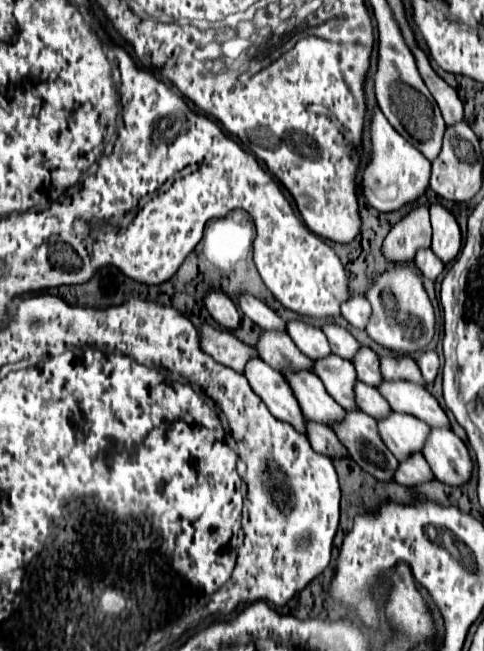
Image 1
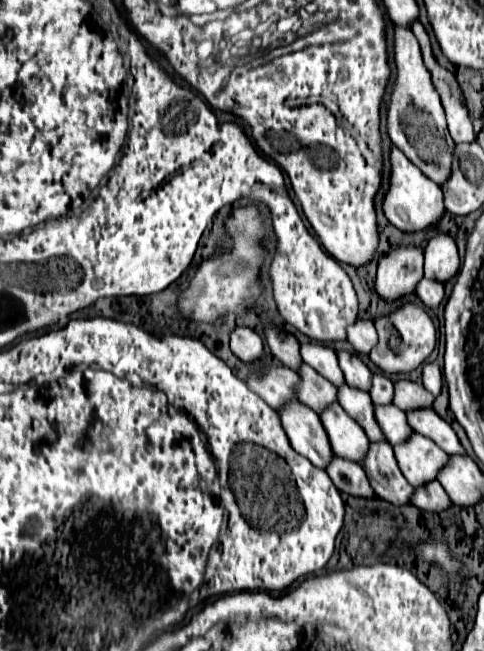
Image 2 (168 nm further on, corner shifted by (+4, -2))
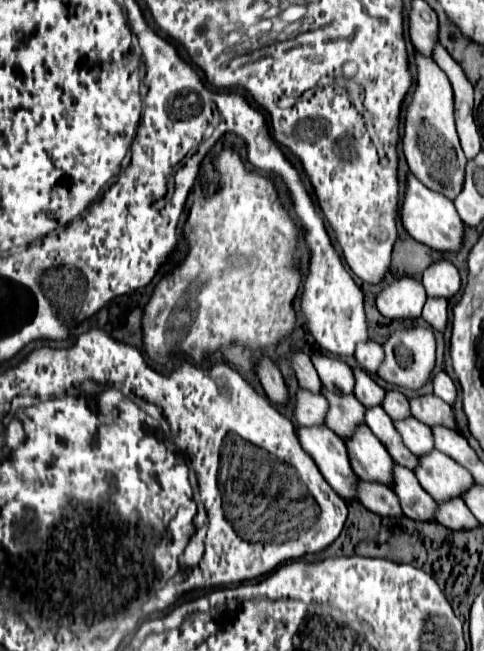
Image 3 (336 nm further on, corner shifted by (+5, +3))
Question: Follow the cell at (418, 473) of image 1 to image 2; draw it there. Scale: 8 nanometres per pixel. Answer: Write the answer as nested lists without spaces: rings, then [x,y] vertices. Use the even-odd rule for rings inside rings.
[[[431,481],[425,487],[415,489],[413,505],[417,505],[423,511],[445,511],[453,507],[453,501],[449,499],[439,481]]]

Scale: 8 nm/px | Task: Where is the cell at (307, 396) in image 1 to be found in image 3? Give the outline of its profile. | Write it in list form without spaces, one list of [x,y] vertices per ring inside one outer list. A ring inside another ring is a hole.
[[[358,424],[350,438],[344,438],[350,466],[358,478],[372,478],[392,486],[392,458],[384,450],[384,444],[368,430],[366,424]]]

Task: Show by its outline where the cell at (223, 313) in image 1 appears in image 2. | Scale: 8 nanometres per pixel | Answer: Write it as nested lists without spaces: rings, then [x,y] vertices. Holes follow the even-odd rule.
[[[237,327],[231,333],[231,351],[243,363],[255,363],[263,359],[263,341],[253,329]]]

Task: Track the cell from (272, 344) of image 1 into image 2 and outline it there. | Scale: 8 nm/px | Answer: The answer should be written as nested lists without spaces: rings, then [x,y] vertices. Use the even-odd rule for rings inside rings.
[[[303,363],[299,369],[299,377],[301,383],[297,387],[297,395],[301,403],[311,407],[315,413],[325,411],[325,405],[329,407],[329,403],[337,403],[337,387],[329,383],[325,377],[317,375],[313,367]]]

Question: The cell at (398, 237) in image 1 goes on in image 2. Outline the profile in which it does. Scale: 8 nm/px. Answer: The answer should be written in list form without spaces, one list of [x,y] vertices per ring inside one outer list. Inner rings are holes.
[[[393,249],[379,259],[375,291],[381,299],[393,303],[401,297],[413,295],[417,283],[423,279],[423,251],[421,249]]]

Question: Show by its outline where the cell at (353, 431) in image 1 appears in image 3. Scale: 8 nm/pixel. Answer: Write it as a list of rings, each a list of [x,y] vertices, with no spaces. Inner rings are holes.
[[[394,464],[392,468],[392,490],[400,500],[402,512],[412,520],[434,520],[432,510],[436,508],[434,498],[416,482],[410,468]]]

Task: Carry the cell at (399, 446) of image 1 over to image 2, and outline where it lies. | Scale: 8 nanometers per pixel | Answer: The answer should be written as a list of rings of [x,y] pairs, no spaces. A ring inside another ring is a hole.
[[[413,433],[407,443],[395,445],[393,451],[401,473],[413,487],[421,487],[421,483],[437,479],[441,467],[449,461],[449,455],[443,449],[419,433]]]

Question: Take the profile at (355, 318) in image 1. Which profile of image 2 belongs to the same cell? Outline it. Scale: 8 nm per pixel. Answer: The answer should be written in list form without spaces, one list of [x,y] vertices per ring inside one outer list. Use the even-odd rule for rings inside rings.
[[[359,317],[355,325],[347,329],[347,341],[353,345],[353,349],[359,355],[369,355],[371,349],[377,345],[377,331],[371,321],[365,321]]]

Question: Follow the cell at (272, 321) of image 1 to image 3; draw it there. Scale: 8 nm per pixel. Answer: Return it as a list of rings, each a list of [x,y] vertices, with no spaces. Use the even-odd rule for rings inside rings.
[[[296,350],[294,356],[292,356],[292,368],[294,368],[294,374],[298,378],[298,384],[304,386],[306,390],[316,390],[320,392],[320,378],[310,362],[310,356],[304,354],[302,350]]]

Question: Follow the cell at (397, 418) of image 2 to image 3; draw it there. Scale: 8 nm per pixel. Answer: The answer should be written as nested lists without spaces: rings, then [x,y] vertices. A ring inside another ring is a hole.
[[[404,418],[404,420],[394,420],[394,428],[398,430],[398,434],[402,436],[402,442],[404,446],[420,456],[420,454],[426,454],[428,450],[434,448],[434,442],[432,442],[432,432],[426,424],[422,424],[420,420],[416,418]]]

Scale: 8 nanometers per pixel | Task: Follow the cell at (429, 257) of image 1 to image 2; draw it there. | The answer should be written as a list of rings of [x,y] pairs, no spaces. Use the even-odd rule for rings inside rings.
[[[421,279],[419,287],[417,287],[417,297],[423,301],[425,307],[429,309],[437,309],[439,303],[445,297],[445,289],[441,283],[437,281],[429,281],[429,279]]]

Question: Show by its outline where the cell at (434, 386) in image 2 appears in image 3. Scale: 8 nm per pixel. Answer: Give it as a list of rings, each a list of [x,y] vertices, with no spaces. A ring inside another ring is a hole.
[[[440,370],[440,372],[434,374],[432,386],[434,386],[434,394],[436,396],[440,396],[448,404],[454,404],[454,400],[456,400],[456,386],[454,386],[452,378],[444,370]]]

